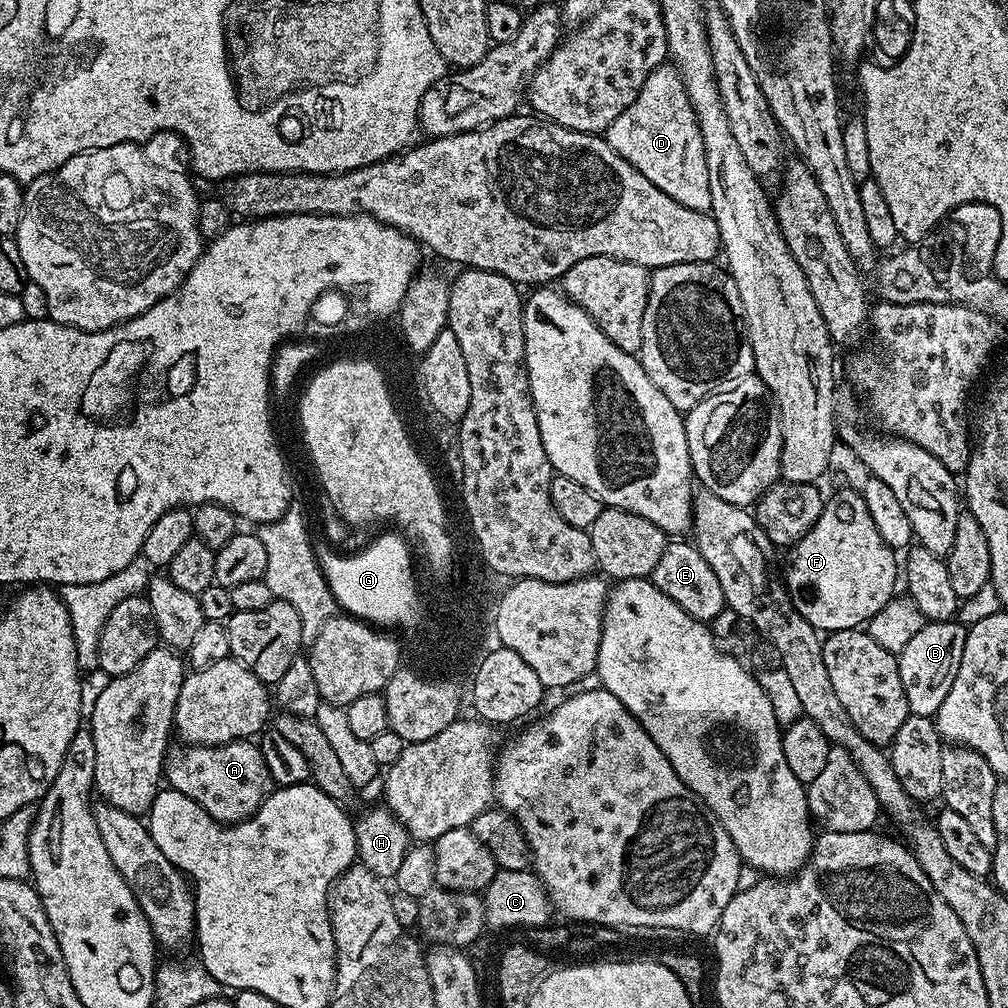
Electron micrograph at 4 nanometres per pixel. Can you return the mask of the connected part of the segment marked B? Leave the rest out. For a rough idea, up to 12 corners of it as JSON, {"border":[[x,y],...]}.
{"border":[[925,622],[898,653],[909,713],[935,717],[968,628]]}

